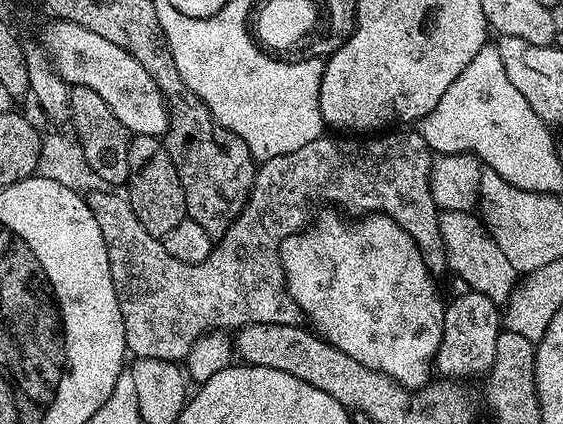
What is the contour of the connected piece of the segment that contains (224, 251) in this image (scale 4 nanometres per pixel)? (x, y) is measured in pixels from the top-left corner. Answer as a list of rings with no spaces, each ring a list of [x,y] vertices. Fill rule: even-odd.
[[[388,131],[383,135],[365,136],[364,145],[356,141],[359,140],[344,135],[322,135],[314,139],[314,143],[306,143],[306,147],[290,151],[290,155],[278,155],[263,162],[256,170],[254,187],[240,216],[213,244],[210,255],[202,259],[202,263],[193,265],[174,259],[174,255],[166,251],[163,240],[150,235],[150,231],[142,227],[127,196],[120,194],[119,197],[116,191],[89,192],[86,197],[88,206],[94,219],[98,219],[98,228],[108,248],[112,282],[118,307],[122,311],[123,343],[127,352],[133,358],[180,363],[185,360],[195,341],[212,330],[239,331],[248,325],[266,323],[300,325],[302,314],[298,303],[294,303],[288,294],[288,282],[284,280],[284,269],[280,265],[280,242],[292,233],[301,232],[309,224],[308,212],[312,209],[312,201],[333,201],[341,205],[336,207],[348,215],[385,213],[414,238],[433,274],[445,272],[446,258],[440,234],[441,210],[431,194],[434,153],[424,142],[423,135],[419,131]]]

